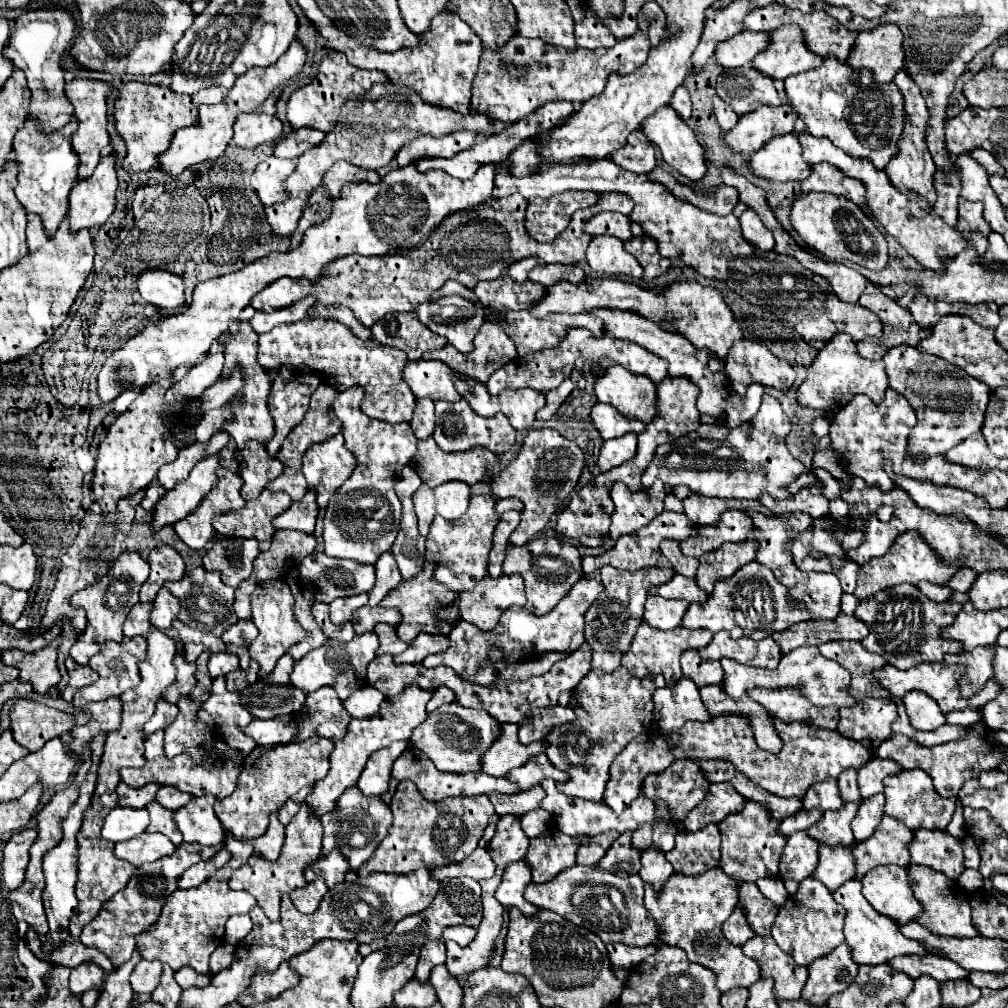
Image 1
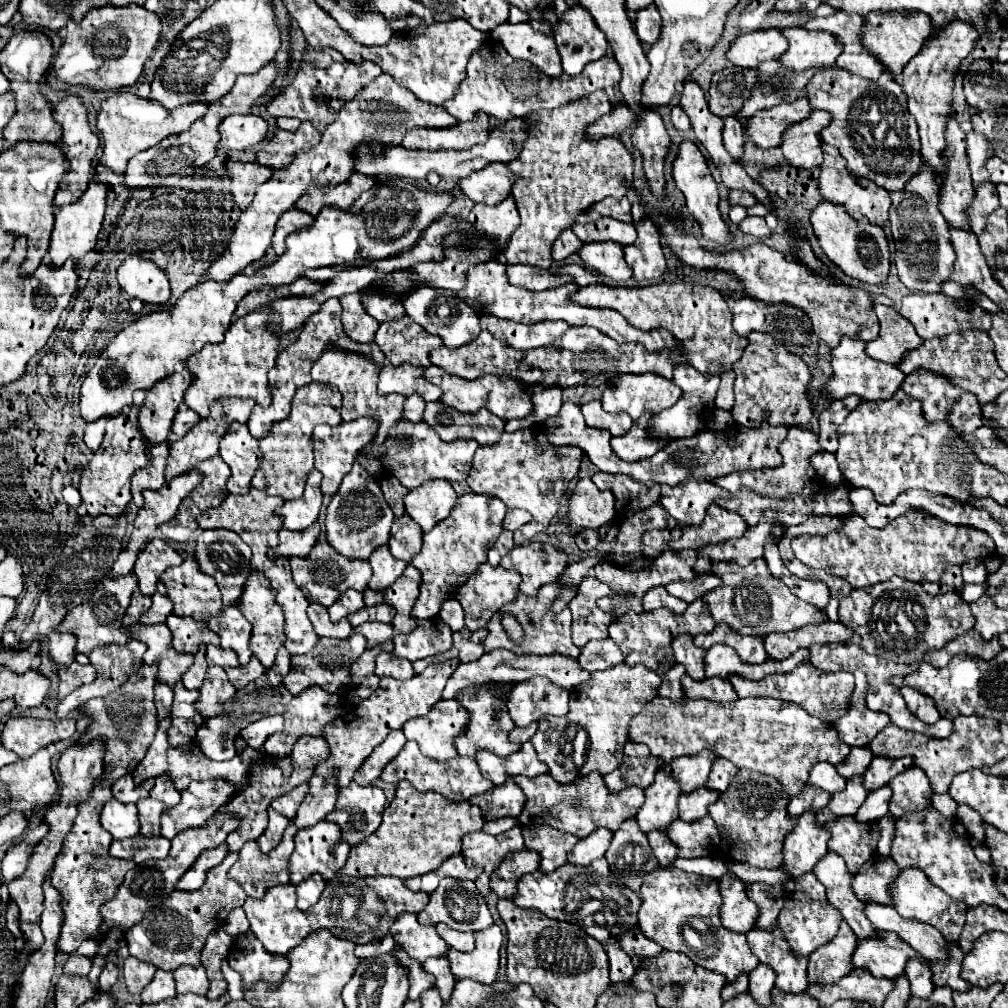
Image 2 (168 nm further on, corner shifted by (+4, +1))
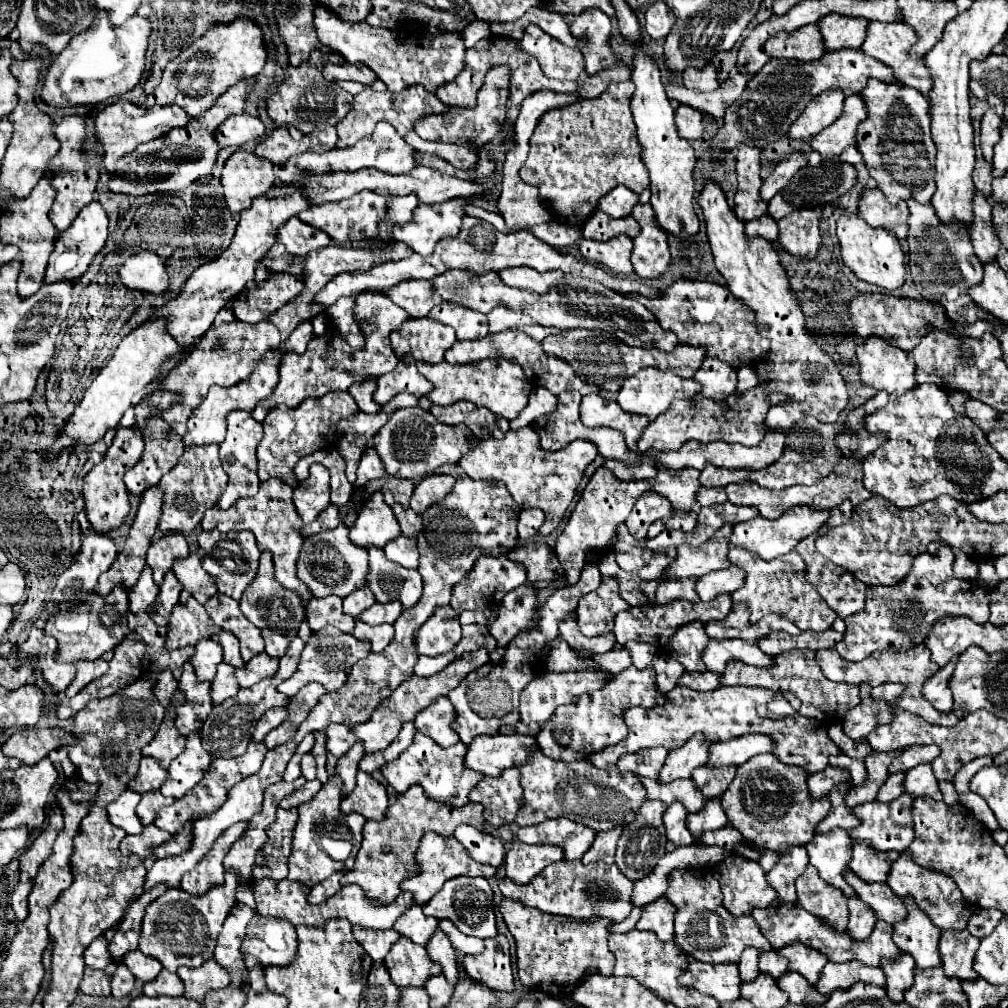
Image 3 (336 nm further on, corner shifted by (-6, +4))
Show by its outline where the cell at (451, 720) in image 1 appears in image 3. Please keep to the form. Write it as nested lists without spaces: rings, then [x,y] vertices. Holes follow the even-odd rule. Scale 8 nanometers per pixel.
[[[441,697],[439,701],[431,703],[427,709],[419,711],[415,717],[417,731],[429,735],[437,745],[451,747],[459,741],[459,735],[451,729],[451,723],[455,721],[457,711],[451,705],[447,697]]]

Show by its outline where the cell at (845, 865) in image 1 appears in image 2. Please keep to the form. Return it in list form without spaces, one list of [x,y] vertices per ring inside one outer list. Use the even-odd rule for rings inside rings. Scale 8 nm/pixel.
[[[843,816],[827,826],[831,832],[829,850],[843,856],[849,874],[855,876],[857,868],[861,868],[877,850],[877,822],[857,824],[853,816]]]

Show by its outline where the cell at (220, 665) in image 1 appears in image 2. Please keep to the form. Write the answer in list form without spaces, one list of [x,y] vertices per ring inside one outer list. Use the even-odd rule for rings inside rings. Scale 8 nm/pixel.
[[[207,646],[207,664],[209,666],[239,666],[237,654],[233,650],[221,648],[221,646]]]

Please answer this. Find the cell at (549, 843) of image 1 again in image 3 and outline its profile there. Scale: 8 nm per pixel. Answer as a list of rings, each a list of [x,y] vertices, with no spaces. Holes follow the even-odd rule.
[[[559,817],[559,819],[547,819],[539,825],[521,827],[517,837],[523,843],[557,845],[563,849],[565,861],[579,861],[591,847],[595,839],[595,831],[585,825],[577,825],[571,819]]]

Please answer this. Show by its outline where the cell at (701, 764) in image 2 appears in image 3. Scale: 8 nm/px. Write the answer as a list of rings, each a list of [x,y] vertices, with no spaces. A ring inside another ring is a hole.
[[[737,737],[735,741],[721,741],[709,747],[707,767],[723,767],[723,765],[743,765],[747,759],[759,753],[769,753],[771,741],[767,737]]]

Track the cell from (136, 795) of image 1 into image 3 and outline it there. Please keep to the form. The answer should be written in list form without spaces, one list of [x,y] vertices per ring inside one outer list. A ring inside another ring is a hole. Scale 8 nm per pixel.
[[[143,757],[135,779],[129,783],[129,789],[135,793],[159,791],[163,781],[167,781],[167,771],[161,769],[159,761],[151,761],[151,757]]]

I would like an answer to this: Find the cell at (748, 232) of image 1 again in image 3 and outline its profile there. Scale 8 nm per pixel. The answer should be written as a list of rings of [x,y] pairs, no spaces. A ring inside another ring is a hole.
[[[763,215],[755,221],[747,221],[745,223],[745,233],[747,237],[763,237],[767,241],[775,241],[777,235],[779,235],[779,227],[777,227],[777,221],[769,215]]]

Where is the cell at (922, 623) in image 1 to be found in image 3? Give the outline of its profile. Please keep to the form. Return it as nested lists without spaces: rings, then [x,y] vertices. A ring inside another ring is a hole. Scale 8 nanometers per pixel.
[[[919,555],[915,557],[913,571],[897,585],[867,587],[867,603],[859,613],[845,619],[847,631],[835,649],[851,659],[861,661],[873,651],[881,649],[911,649],[921,645],[931,633],[933,625],[943,617],[969,617],[975,623],[989,619],[989,589],[983,581],[961,581],[951,571],[951,555]],[[941,563],[941,565],[939,565]]]

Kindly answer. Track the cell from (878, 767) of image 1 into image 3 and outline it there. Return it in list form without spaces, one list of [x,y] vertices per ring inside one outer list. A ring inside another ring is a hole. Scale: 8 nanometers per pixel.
[[[913,745],[903,749],[893,763],[889,765],[889,773],[905,773],[909,769],[913,769],[915,765],[921,763],[931,763],[935,757],[939,755],[939,747],[937,745]]]

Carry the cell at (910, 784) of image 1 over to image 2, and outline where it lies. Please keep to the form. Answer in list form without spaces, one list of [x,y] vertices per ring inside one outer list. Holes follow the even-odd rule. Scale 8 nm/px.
[[[911,766],[909,770],[897,774],[889,782],[893,790],[893,798],[889,802],[891,816],[899,818],[905,812],[923,812],[931,806],[931,786],[925,772],[917,766]]]

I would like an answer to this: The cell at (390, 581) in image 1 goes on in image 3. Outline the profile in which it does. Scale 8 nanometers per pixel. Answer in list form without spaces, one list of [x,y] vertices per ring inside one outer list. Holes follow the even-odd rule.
[[[397,537],[395,541],[389,541],[385,547],[385,557],[393,563],[399,563],[407,569],[417,569],[419,565],[419,549],[417,549],[417,541],[409,539],[409,537]]]

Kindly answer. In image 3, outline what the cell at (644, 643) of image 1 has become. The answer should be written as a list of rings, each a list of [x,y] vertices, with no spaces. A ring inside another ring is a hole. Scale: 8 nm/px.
[[[719,595],[709,603],[691,603],[691,601],[671,601],[667,605],[643,605],[643,607],[631,607],[627,611],[621,611],[615,617],[615,639],[619,645],[627,643],[627,641],[641,641],[641,643],[651,643],[657,649],[663,649],[669,639],[673,637],[673,633],[691,621],[701,621],[701,623],[709,623],[715,619],[723,619],[727,617],[727,613],[731,611],[731,597],[729,595]]]

